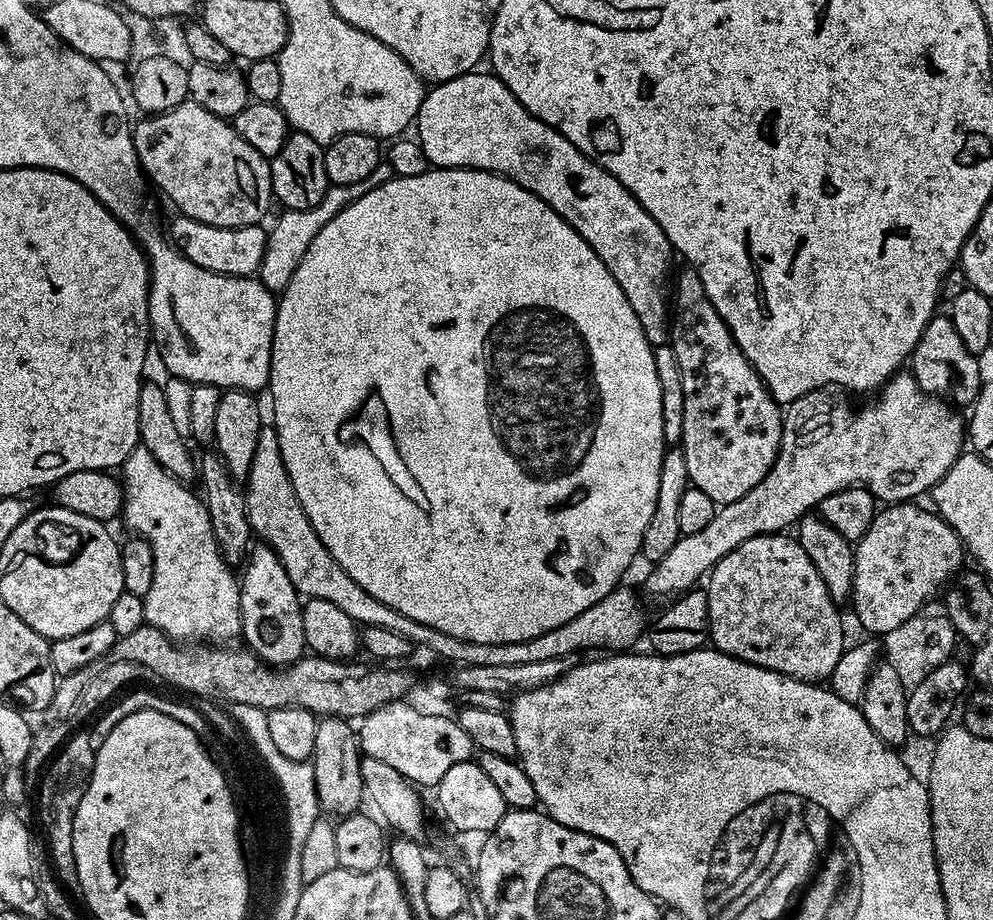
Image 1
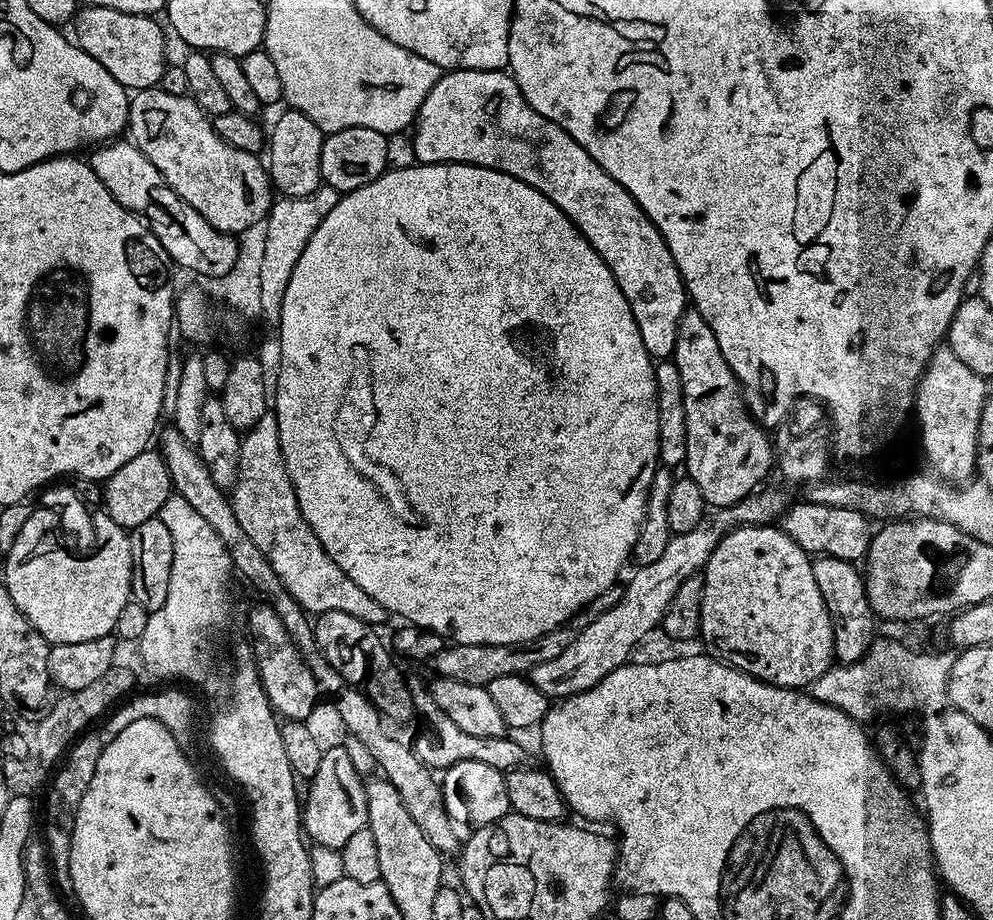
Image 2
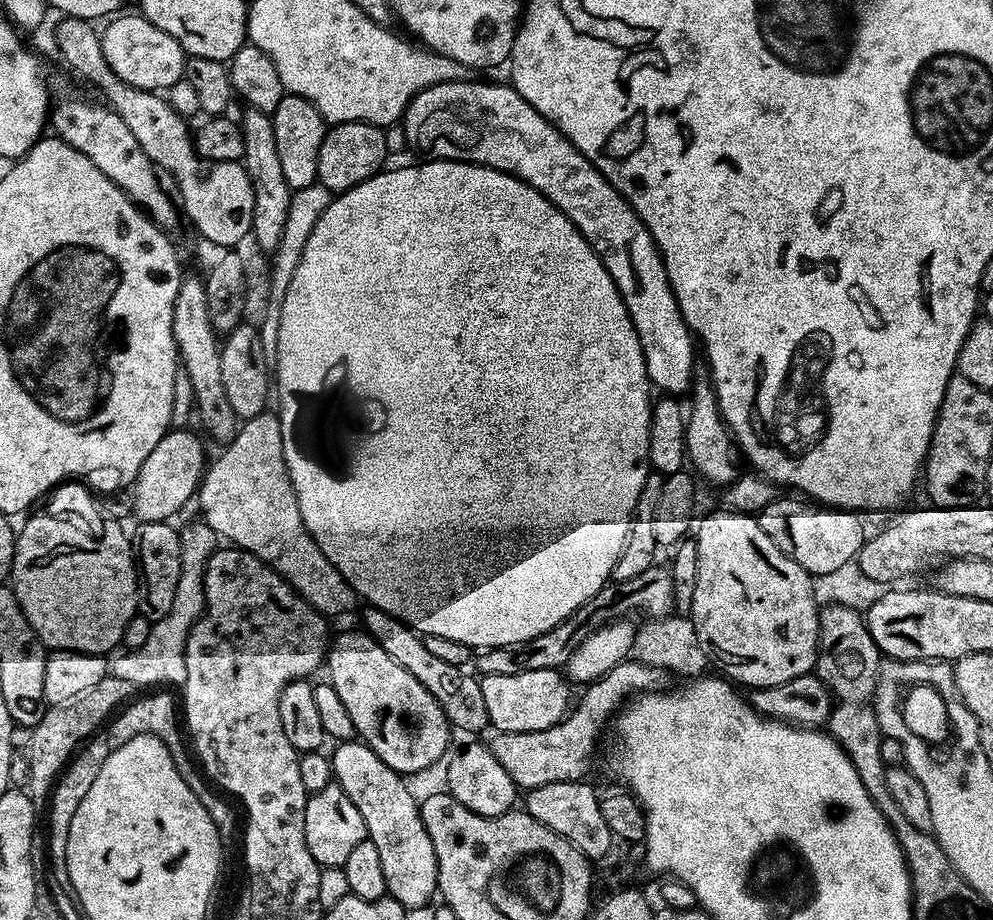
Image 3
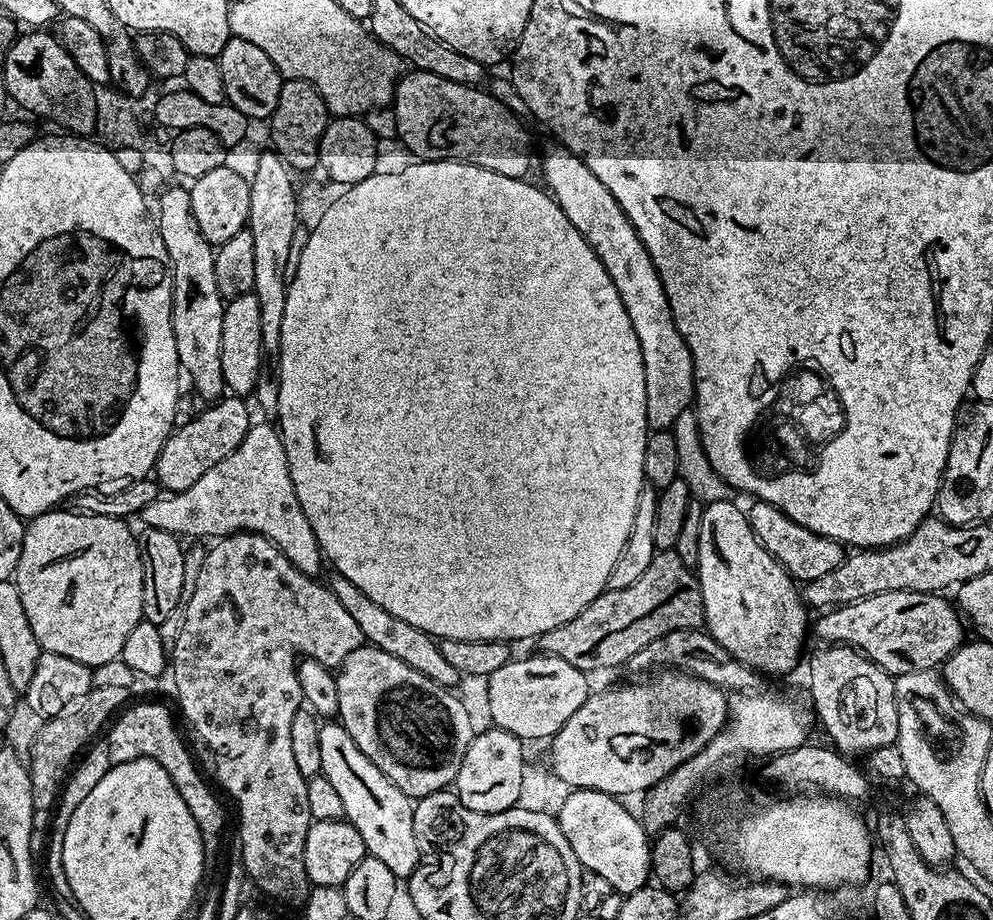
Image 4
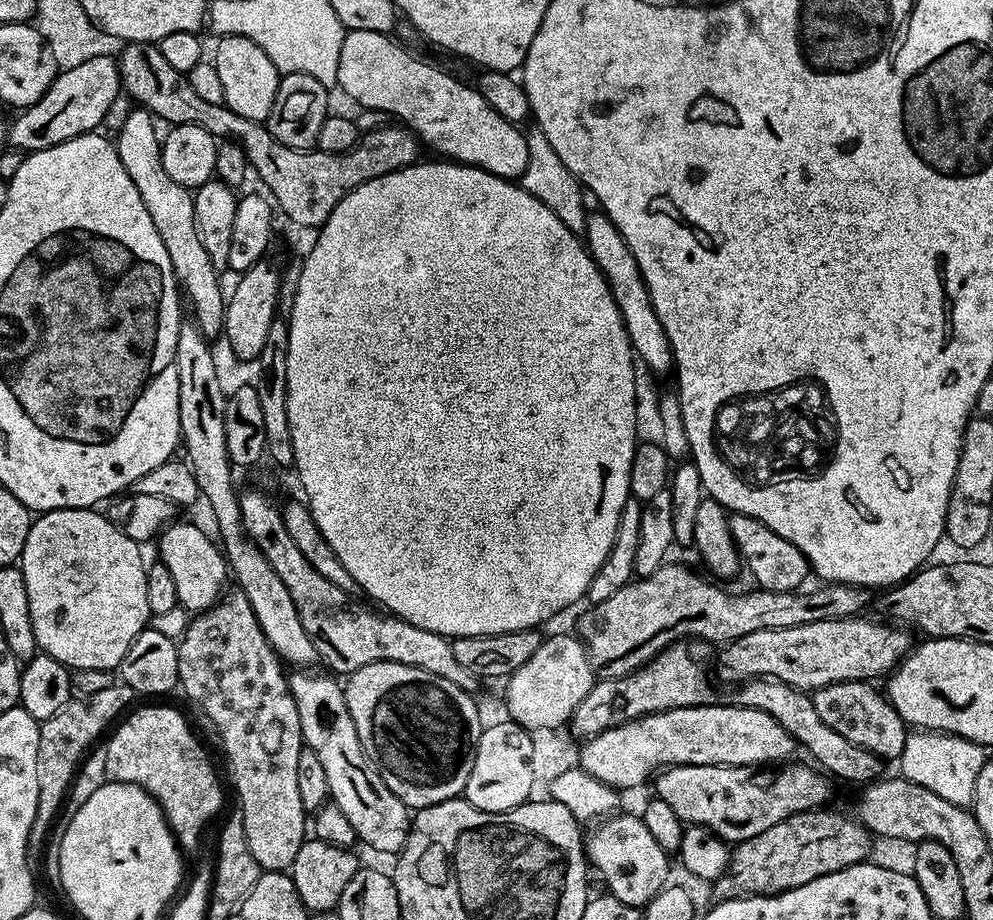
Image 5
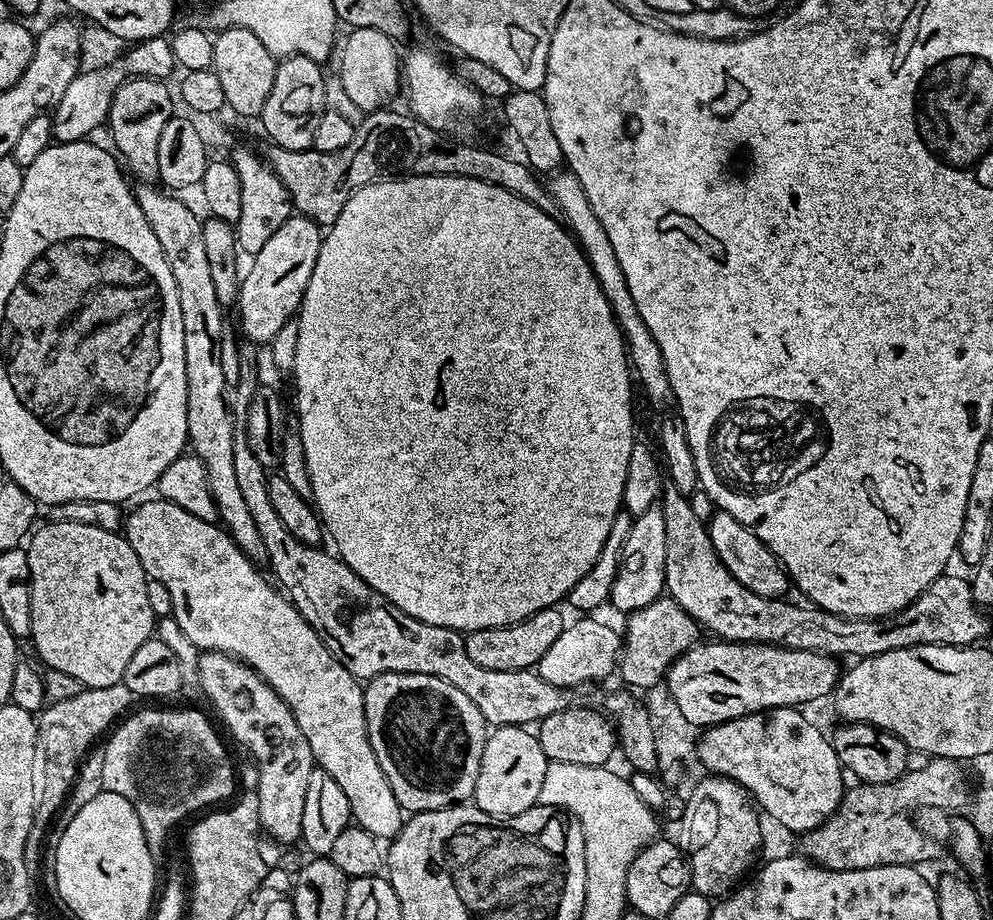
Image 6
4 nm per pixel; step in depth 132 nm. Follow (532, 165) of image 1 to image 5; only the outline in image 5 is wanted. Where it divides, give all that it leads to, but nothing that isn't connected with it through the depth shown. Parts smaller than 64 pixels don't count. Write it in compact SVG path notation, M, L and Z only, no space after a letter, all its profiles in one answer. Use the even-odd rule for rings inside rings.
M352 30L347 33L342 42L342 50L338 58L338 74L336 75L336 84L341 88L350 99L356 104L361 104L364 108L373 108L376 112L393 112L397 116L397 121L403 122L417 137L422 138L428 144L433 144L440 152L445 152L445 157L451 158L453 161L461 164L467 164L473 168L483 168L486 172L493 172L495 176L505 178L520 178L524 174L524 166L526 163L526 136L525 133L513 124L509 123L506 118L502 118L502 114L498 114L486 102L486 98L475 87L472 88L468 84L463 84L460 80L455 80L452 76L447 76L440 68L435 68L432 64L427 64L424 60L415 60L408 52L409 49L403 43L397 42L391 35L383 32L371 32L370 30ZM593 215L589 219L586 229L586 247L592 254L601 272L604 273L608 287L616 298L616 305L620 308L620 317L624 319L624 328L628 331L628 341L632 344L633 353L640 356L656 372L664 372L673 367L672 347L664 333L662 322L648 296L648 289L644 287L644 280L640 277L640 268L632 257L628 243L620 237L620 231L613 226L607 215Z

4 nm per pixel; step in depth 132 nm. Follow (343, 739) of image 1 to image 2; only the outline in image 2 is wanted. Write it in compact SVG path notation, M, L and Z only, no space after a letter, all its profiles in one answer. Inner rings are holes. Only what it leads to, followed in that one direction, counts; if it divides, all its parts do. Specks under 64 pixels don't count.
M325 747L321 751L318 770L307 788L308 796L306 792L302 800L302 828L313 845L339 849L346 846L346 841L354 833L367 825L366 784L361 773L356 771L354 762L350 762L350 754L344 747Z

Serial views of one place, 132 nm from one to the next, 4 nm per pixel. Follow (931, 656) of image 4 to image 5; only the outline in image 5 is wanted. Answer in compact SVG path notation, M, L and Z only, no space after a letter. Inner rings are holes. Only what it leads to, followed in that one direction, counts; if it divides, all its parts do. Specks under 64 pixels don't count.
M863 615L847 616L844 620L823 620L810 622L806 626L790 626L782 630L754 630L754 634L746 634L733 640L723 649L724 652L715 657L714 672L721 676L728 686L736 686L745 680L771 678L781 680L801 692L813 693L818 688L825 688L843 680L875 681L875 676L887 677L908 655L913 647L909 633L903 627L893 626L879 619L864 620Z

